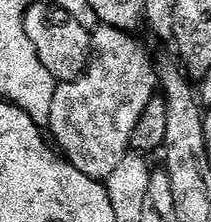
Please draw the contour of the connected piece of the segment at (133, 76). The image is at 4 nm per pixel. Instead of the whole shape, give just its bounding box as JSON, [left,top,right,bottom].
[49,26,157,180]

